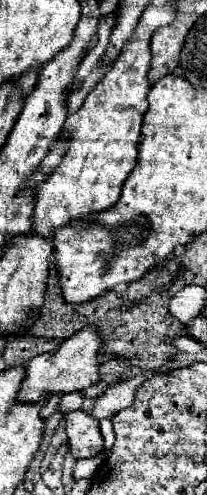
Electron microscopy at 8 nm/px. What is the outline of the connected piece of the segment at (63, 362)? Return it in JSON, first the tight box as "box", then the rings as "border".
{"box":[19,327,101,403],"border":[[[83,327],[81,331],[73,333],[69,339],[59,343],[53,351],[41,353],[33,357],[27,363],[27,375],[21,383],[19,399],[35,403],[41,401],[41,395],[45,393],[71,393],[71,391],[83,391],[99,381],[99,355],[101,355],[101,333],[95,327]]]}

